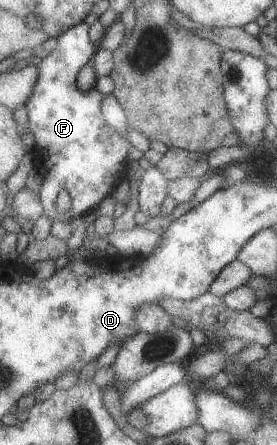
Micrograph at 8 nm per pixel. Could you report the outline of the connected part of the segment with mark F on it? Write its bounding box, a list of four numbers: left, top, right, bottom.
[28,24,132,222]

